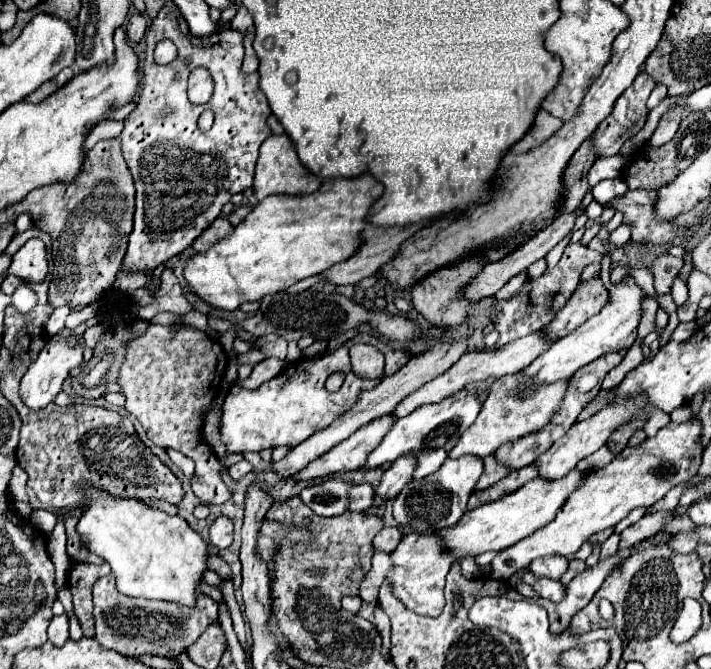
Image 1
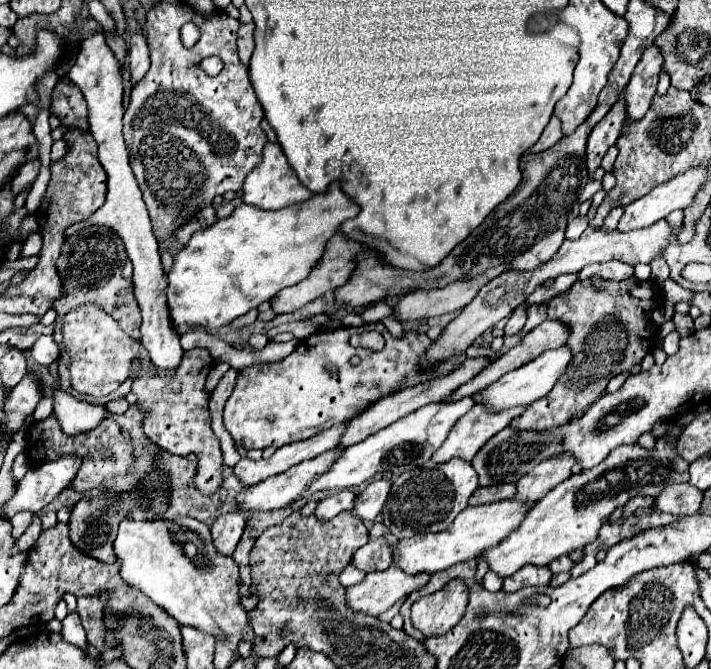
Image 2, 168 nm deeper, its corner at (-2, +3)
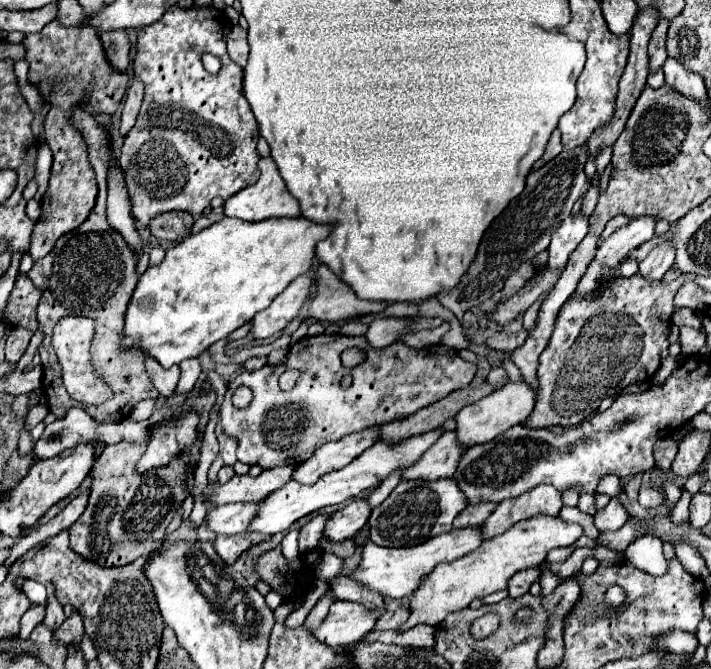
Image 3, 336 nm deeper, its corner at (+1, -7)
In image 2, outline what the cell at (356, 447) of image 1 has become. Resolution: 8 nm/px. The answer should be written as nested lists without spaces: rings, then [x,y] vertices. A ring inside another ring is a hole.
[[[337,446],[307,462],[301,462],[299,466],[291,466],[287,472],[247,488],[237,496],[237,502],[247,510],[275,510],[287,506],[305,492],[309,482],[323,476],[331,468],[331,462],[339,458],[339,454],[343,454],[343,450]]]

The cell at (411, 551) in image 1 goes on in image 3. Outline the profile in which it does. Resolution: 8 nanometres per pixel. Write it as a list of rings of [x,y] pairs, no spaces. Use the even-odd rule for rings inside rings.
[[[338,600],[330,606],[328,616],[322,620],[322,624],[318,628],[308,628],[308,632],[320,642],[328,642],[328,646],[356,644],[374,628],[374,622],[382,614],[384,606],[380,610],[366,610],[358,602]]]

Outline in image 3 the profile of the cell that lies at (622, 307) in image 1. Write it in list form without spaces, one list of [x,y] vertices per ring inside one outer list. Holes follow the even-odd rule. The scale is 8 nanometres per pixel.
[[[510,382],[508,386],[494,390],[490,396],[484,396],[478,402],[468,404],[460,410],[460,414],[456,416],[456,440],[464,448],[470,448],[476,444],[486,444],[488,440],[494,440],[498,434],[506,432],[508,428],[520,424],[532,412],[534,402],[536,402],[534,388],[530,388],[526,382],[522,382],[522,384]]]

